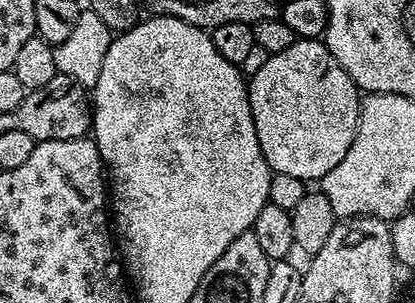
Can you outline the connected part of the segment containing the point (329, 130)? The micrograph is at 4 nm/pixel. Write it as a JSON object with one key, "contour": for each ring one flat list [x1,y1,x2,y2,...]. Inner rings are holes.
{"contour":[[294,38,287,49,270,55,267,65,252,75,247,86,259,149,263,149,270,171,320,181,347,157,363,99,357,82,321,39]]}

